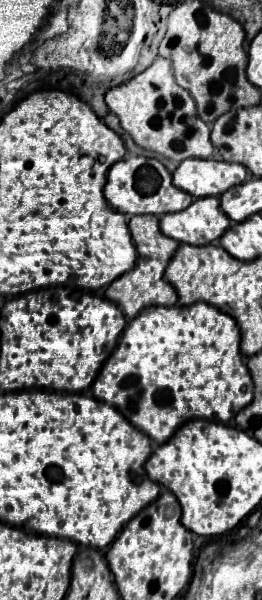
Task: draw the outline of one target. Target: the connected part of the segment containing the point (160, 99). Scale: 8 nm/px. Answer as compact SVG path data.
M158 58L130 82L108 90L106 104L110 112L120 118L122 128L144 150L162 154L174 162L184 162L186 158L210 158L214 154L210 126L200 120L192 96L176 84L170 62L164 58Z

